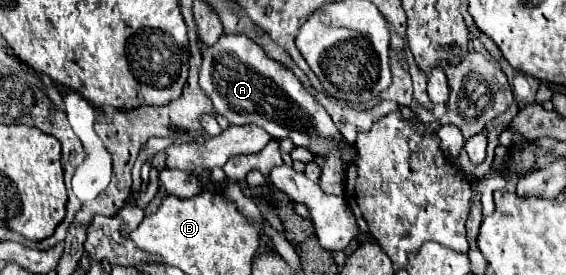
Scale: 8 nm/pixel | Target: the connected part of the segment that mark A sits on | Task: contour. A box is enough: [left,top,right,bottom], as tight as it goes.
[199,34,355,164]

